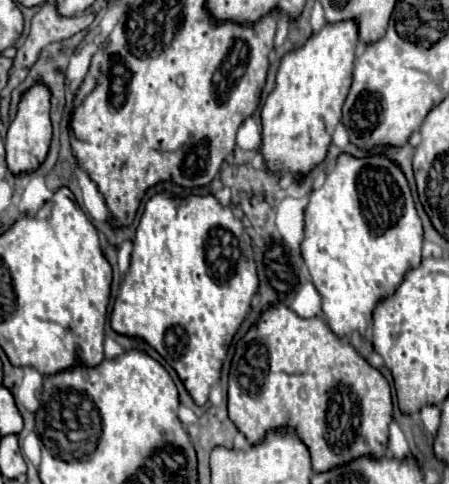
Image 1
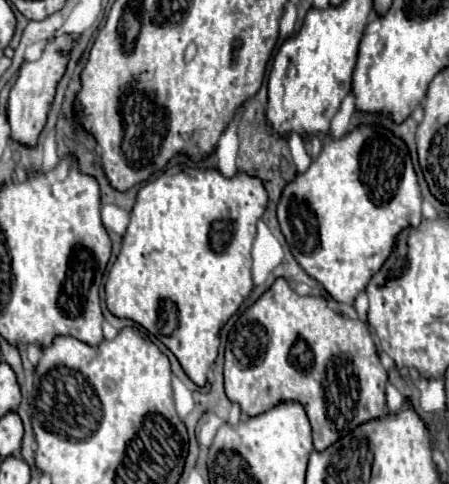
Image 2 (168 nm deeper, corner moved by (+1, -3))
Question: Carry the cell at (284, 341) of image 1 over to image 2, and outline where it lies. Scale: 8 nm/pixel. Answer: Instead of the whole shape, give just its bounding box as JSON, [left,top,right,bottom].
[224,277,387,451]

